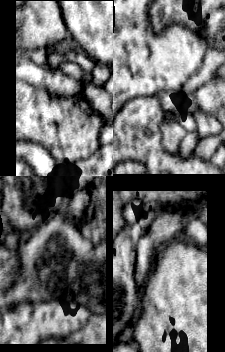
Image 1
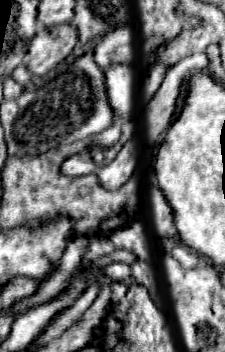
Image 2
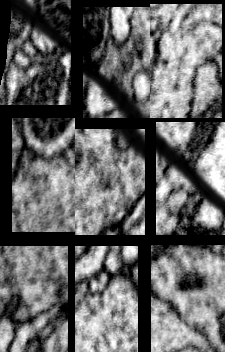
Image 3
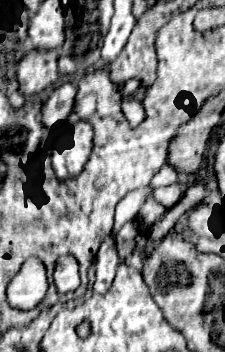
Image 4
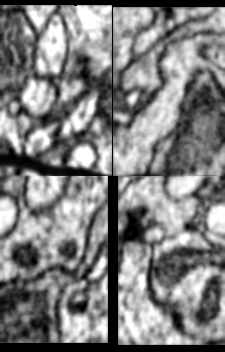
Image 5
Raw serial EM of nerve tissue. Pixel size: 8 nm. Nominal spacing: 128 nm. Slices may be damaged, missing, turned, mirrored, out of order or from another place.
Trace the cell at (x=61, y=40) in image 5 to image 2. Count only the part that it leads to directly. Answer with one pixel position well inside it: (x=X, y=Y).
(x=56, y=0)

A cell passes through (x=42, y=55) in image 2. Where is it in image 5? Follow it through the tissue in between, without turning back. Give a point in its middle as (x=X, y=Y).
(x=38, y=97)

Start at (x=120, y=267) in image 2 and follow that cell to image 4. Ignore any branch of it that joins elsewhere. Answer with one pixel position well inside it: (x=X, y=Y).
(x=125, y=240)

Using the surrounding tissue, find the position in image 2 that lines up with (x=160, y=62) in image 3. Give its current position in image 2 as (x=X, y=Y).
(x=156, y=47)

